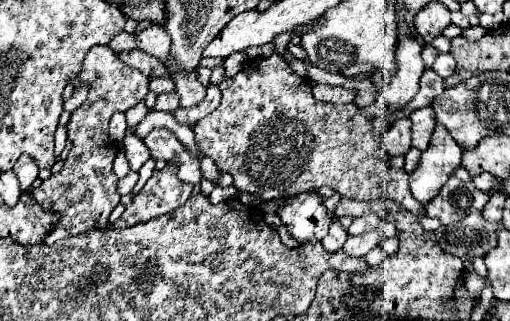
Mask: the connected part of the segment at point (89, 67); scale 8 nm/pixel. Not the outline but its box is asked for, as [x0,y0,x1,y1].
[31,46,149,246]

